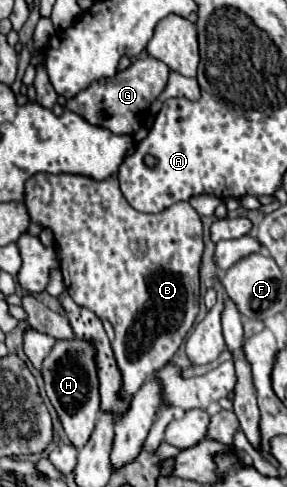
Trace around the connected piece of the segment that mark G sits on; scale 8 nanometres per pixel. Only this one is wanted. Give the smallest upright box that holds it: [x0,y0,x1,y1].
[66,57,170,135]

